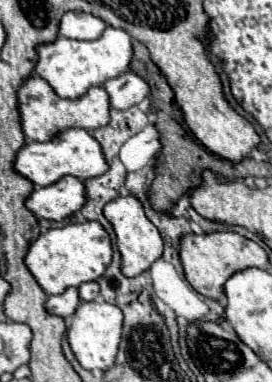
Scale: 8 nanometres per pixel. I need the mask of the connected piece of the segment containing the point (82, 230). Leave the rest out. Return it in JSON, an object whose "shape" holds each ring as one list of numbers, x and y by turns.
{"shape":[[98,222,68,224,40,234,26,252,24,264,46,294,62,294,68,286,98,280,112,260,112,244]]}

